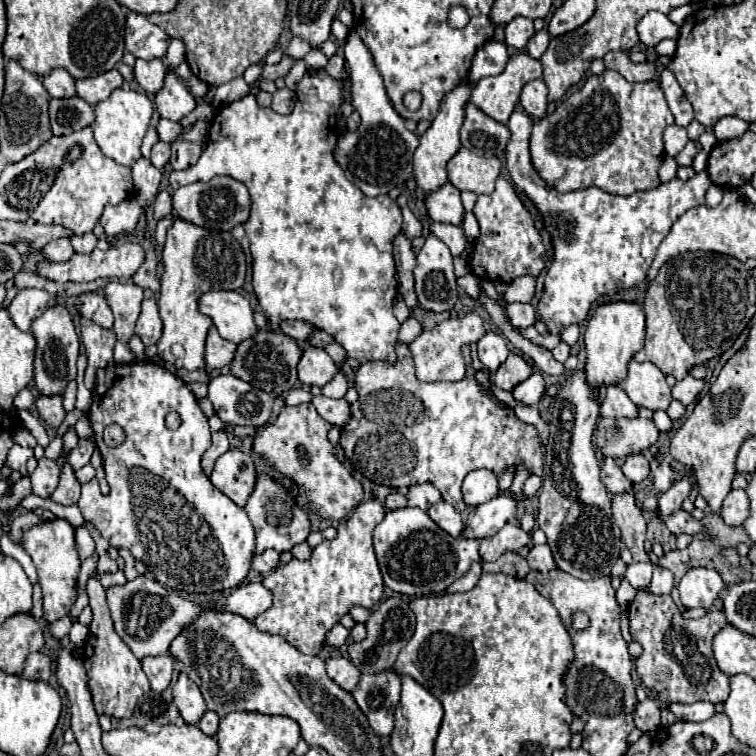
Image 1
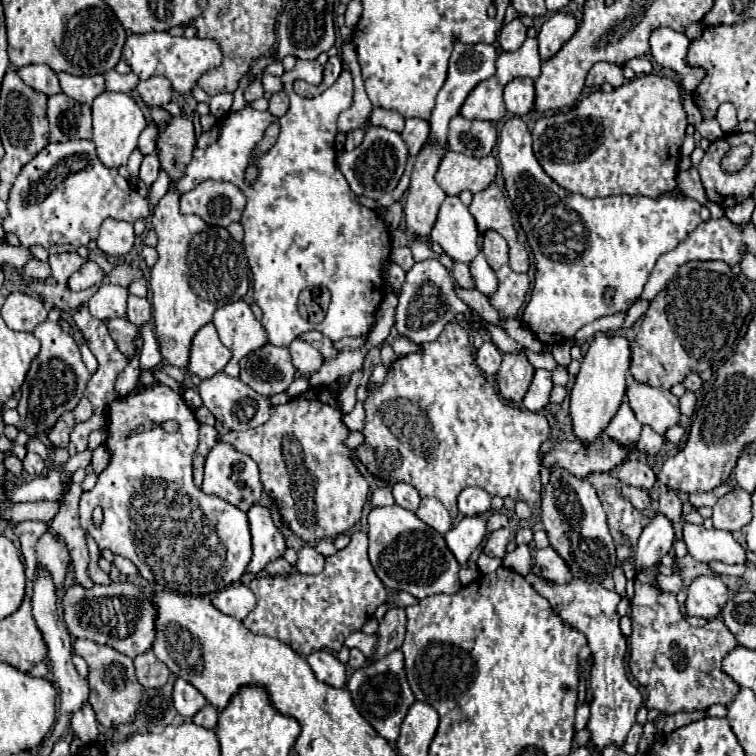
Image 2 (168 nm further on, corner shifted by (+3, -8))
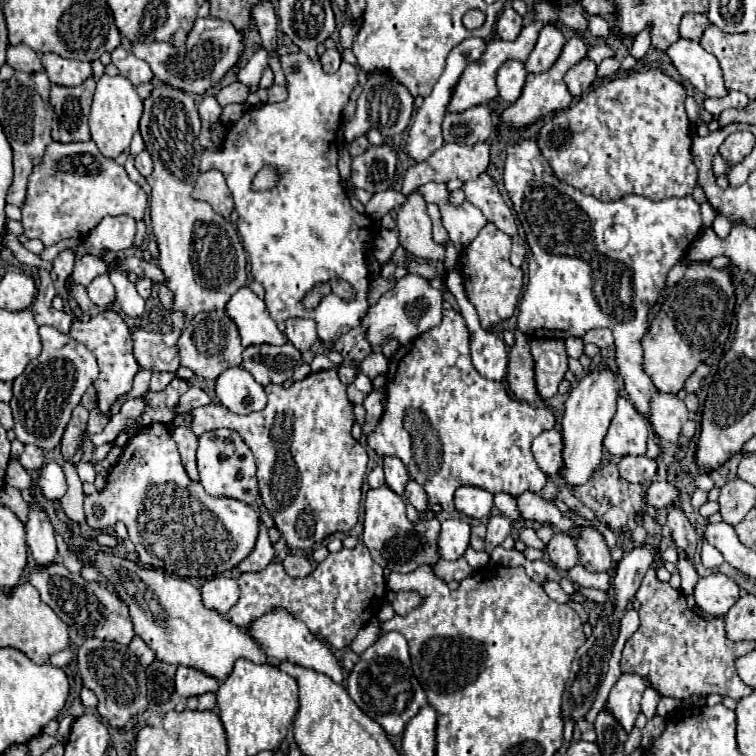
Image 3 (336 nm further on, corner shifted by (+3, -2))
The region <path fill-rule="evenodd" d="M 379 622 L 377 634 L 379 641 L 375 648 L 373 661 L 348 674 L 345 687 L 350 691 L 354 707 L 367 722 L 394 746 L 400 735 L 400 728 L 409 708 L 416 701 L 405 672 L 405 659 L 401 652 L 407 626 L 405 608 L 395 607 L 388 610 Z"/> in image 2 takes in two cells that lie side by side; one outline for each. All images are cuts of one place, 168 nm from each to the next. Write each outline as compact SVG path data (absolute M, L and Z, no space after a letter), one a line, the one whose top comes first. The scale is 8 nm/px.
M395 607L388 610L379 622L377 634L379 641L375 648L373 661L386 656L392 650L401 649L407 626L407 615L405 608Z
M401 649L392 650L386 656L365 664L364 667L348 674L347 690L353 700L354 707L367 722L394 746L400 735L400 728L409 708L416 701L405 672L405 659Z

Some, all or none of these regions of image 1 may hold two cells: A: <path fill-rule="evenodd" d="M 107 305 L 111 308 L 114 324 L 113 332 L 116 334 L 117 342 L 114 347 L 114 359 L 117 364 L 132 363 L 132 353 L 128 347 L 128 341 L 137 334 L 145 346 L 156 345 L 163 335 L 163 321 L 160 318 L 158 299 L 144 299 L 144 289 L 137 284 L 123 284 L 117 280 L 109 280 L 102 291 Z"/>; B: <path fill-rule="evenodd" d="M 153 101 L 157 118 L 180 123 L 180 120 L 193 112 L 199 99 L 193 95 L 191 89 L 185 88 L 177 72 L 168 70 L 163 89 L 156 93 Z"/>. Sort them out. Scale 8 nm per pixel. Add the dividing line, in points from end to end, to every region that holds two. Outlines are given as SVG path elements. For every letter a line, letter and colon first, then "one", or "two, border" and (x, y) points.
A: two, border (144, 299), (141, 302), (140, 312), (134, 325), (135, 332)
B: one

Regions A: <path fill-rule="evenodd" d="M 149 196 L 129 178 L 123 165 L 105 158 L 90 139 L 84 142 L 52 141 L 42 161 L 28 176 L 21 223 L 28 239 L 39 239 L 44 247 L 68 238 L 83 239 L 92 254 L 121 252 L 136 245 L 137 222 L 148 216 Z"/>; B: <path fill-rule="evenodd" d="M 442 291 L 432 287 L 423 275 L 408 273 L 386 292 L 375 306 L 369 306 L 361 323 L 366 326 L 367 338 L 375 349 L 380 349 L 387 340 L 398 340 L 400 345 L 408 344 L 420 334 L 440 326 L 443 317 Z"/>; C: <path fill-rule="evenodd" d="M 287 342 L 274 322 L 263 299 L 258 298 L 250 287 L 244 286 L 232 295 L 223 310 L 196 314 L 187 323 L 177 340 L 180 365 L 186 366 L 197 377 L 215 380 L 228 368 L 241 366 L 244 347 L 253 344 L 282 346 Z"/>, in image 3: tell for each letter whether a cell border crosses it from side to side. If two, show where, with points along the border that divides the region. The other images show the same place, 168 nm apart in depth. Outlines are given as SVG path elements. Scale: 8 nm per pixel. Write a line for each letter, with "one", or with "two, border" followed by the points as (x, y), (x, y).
A: two, border (136, 222), (129, 215), (106, 215), (83, 239)
B: one
C: two, border (225, 309), (224, 313), (235, 326), (243, 347)

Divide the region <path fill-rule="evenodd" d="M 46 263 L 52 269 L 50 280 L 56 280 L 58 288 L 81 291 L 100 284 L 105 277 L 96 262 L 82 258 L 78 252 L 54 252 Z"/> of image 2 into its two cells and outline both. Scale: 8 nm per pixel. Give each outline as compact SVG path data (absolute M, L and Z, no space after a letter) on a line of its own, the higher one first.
M54 252L46 261L52 269L50 280L58 282L58 288L66 288L68 279L86 264L87 259L82 258L78 252Z
M90 258L86 261L86 264L83 264L78 271L70 276L66 287L69 290L81 291L94 286L94 284L100 284L104 277L105 273L102 268Z

